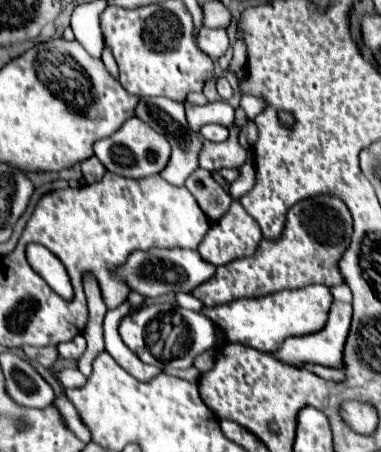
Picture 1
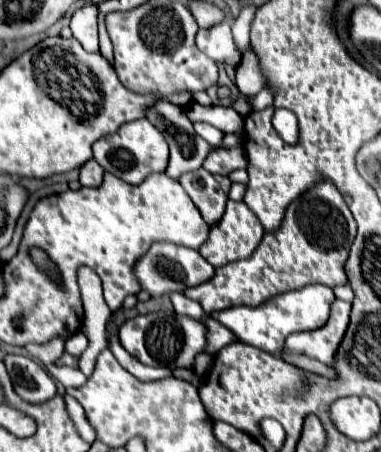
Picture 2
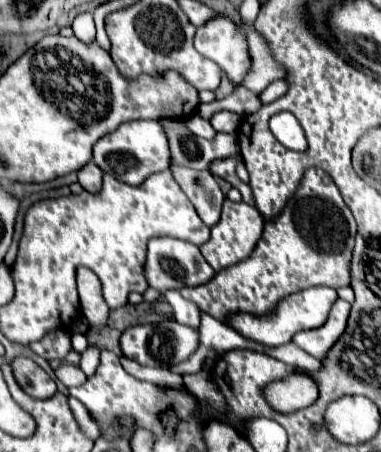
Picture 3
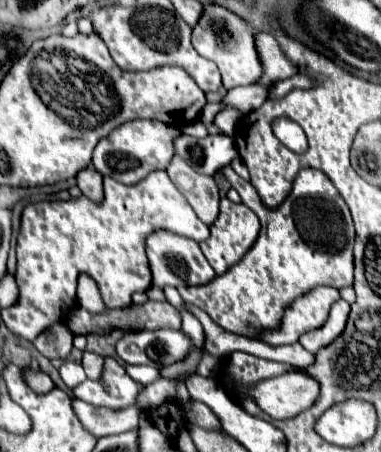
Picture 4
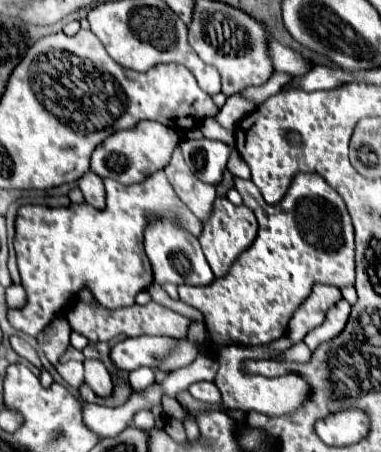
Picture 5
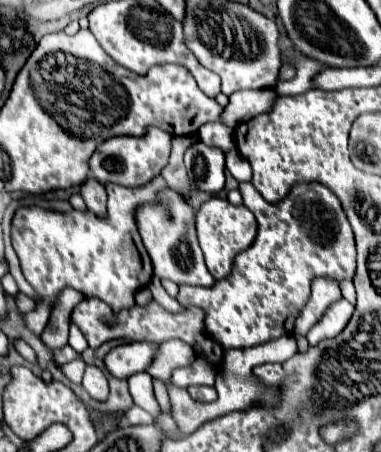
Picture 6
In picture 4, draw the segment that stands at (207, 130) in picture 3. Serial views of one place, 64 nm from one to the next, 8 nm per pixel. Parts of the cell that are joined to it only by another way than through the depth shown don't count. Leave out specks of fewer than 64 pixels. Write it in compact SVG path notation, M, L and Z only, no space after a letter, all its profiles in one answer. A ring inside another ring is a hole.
M196 120L194 124L188 124L186 128L182 128L182 132L188 136L194 136L194 138L206 138L208 136L208 132L200 120Z

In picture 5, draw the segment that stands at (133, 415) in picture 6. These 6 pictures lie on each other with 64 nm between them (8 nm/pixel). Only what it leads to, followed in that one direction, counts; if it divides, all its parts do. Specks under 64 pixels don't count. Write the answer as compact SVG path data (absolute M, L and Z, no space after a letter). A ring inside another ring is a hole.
M138 410L138 412L134 414L132 426L142 428L142 430L150 430L150 428L154 428L154 416L152 416L152 412L150 412L150 410Z

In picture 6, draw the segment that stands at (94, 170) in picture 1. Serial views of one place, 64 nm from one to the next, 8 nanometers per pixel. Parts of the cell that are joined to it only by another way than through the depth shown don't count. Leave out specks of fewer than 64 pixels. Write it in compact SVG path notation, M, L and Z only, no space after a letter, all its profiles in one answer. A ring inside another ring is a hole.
M94 178L86 180L80 186L80 194L92 214L96 214L100 218L106 216L106 188L100 186L100 182L96 182Z

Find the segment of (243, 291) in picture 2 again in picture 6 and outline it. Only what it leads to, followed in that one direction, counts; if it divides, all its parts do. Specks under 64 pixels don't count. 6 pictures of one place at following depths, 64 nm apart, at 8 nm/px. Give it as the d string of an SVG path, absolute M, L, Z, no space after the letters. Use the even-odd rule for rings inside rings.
M250 182L240 184L238 190L242 192L244 206L258 220L258 236L254 244L236 256L228 280L218 280L212 288L180 286L176 298L180 304L184 304L184 308L194 304L206 312L206 330L224 348L250 348L280 336L290 336L294 330L294 322L310 296L310 282L318 276L330 276L338 282L352 280L356 270L356 248L352 228L340 206L340 200L326 186L318 182L298 184L278 204L264 202Z

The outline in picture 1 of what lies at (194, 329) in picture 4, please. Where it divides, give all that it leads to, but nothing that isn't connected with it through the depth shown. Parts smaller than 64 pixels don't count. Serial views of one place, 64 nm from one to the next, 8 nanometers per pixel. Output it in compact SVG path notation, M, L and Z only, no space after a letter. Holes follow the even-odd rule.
M176 294L176 304L180 308L188 308L188 310L196 310L196 312L202 310L202 302L196 300L192 294Z

